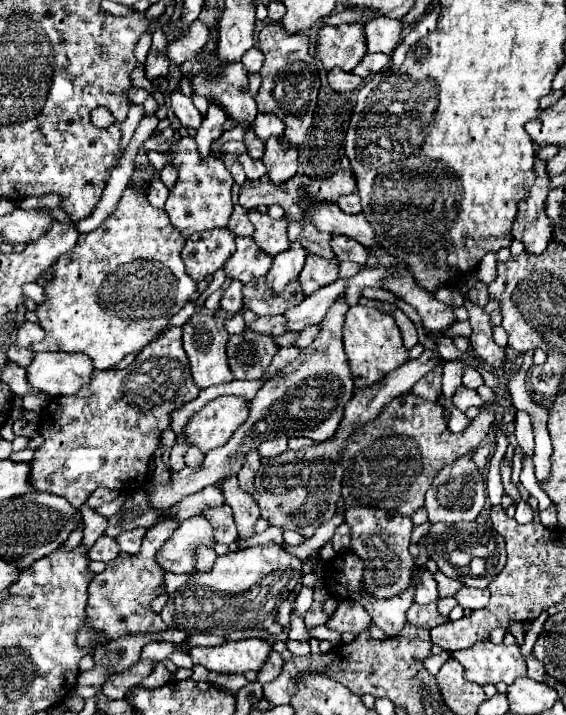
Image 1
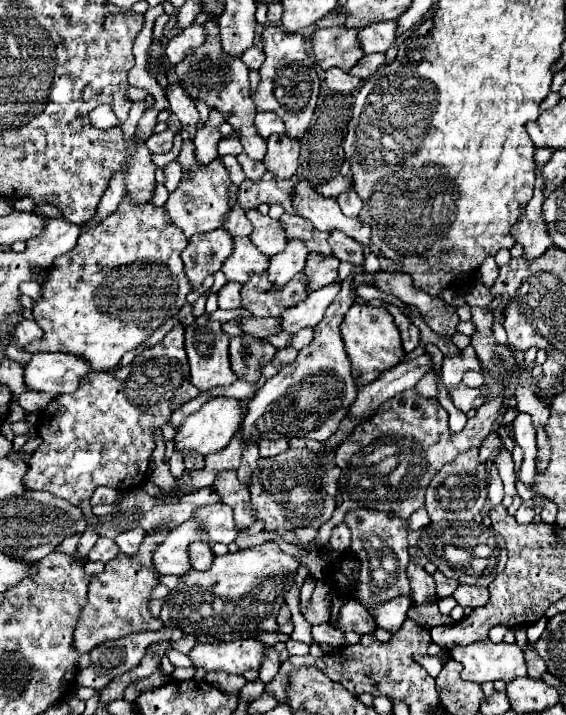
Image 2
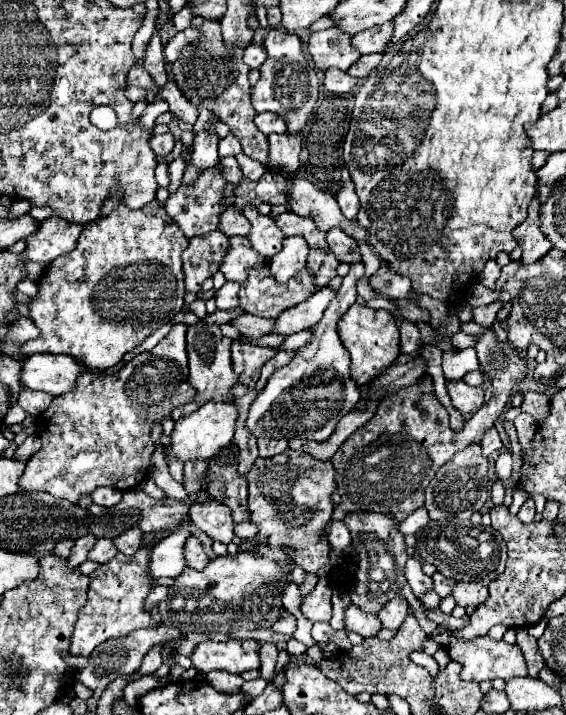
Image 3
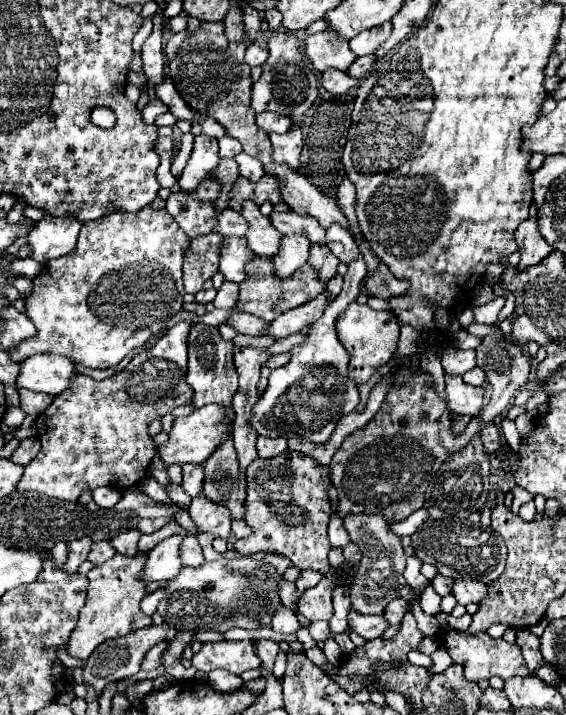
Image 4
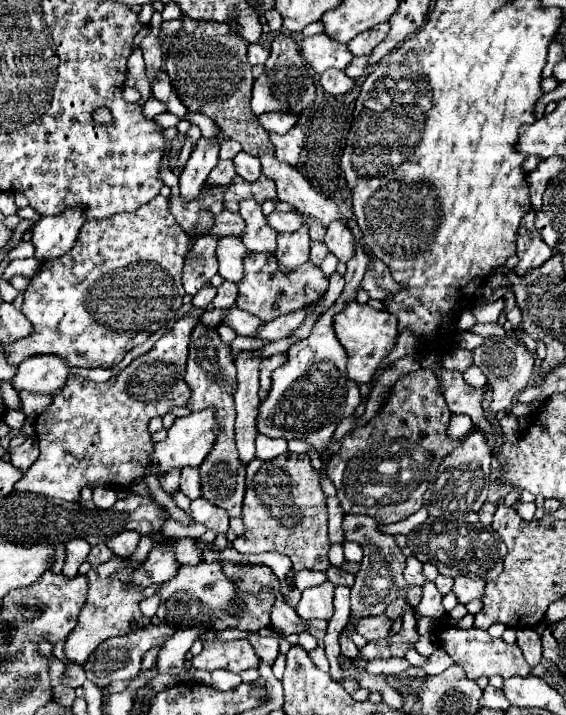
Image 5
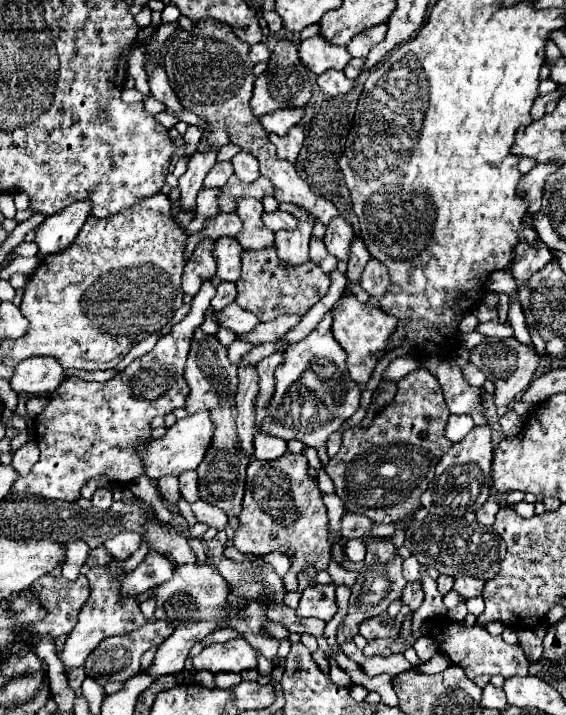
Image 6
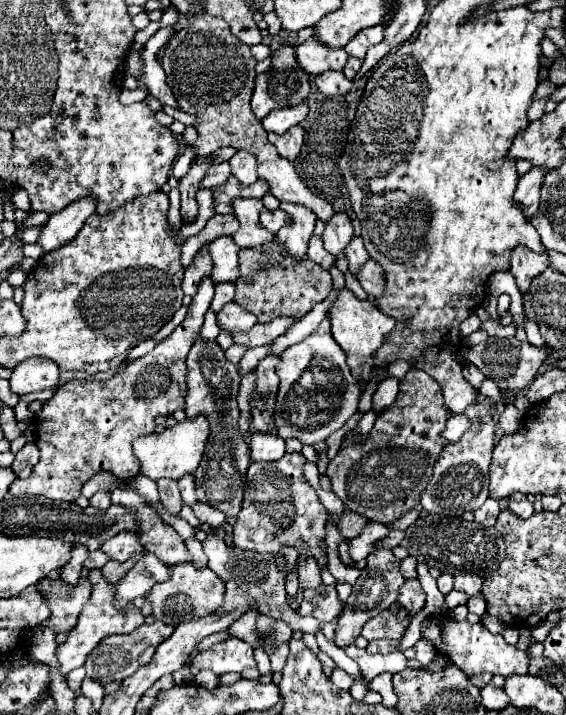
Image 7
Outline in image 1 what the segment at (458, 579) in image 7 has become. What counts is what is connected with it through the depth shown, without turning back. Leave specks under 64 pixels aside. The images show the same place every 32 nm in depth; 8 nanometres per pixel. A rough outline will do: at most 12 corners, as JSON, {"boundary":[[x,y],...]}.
{"boundary":[[462,586],[454,598],[462,608],[480,610],[490,600],[488,590]]}

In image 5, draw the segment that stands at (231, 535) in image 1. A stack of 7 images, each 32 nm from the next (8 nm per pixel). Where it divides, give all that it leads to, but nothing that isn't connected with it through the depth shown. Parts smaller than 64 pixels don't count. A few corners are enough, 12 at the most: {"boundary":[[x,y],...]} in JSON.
{"boundary":[[202,496],[192,500],[194,522],[228,532],[228,512],[210,504]]}

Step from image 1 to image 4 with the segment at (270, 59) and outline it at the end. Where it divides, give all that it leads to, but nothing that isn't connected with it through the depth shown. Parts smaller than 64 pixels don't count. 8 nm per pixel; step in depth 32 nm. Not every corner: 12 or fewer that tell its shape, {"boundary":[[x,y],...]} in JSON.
{"boundary":[[270,32],[254,112],[304,124],[318,78],[298,38]]}

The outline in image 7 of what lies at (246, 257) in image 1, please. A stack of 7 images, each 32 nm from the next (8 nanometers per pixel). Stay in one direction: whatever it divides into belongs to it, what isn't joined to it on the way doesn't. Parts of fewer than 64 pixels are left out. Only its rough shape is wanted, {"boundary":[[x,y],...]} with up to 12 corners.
{"boundary":[[230,236],[210,242],[212,280],[236,282],[240,246]]}

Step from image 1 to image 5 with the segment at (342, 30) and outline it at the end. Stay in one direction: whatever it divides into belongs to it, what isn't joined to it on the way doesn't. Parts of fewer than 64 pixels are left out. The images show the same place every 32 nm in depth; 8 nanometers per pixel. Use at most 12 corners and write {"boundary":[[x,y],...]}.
{"boundary":[[324,32],[304,38],[302,54],[318,74],[344,70],[348,44]]}

